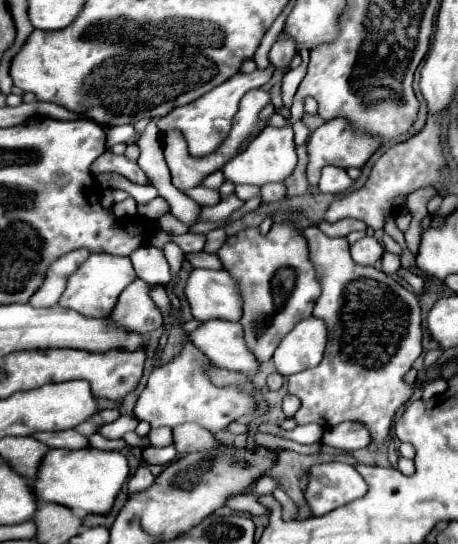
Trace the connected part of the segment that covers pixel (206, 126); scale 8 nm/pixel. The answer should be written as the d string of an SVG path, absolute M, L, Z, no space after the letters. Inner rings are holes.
M269 65L265 71L255 71L255 73L249 73L249 75L243 75L243 73L237 73L233 75L231 79L227 79L223 85L217 85L215 89L211 89L209 93L205 93L203 97L199 97L197 101L189 103L189 105L183 105L183 107L175 107L169 115L161 117L157 121L157 129L161 131L161 135L169 133L169 131L179 131L187 145L189 145L189 153L193 157L205 157L209 153L213 153L225 139L227 139L227 133L231 131L231 123L233 123L233 117L239 109L239 101L241 97L251 91L251 89L257 89L261 85L265 85L273 75L273 67Z

